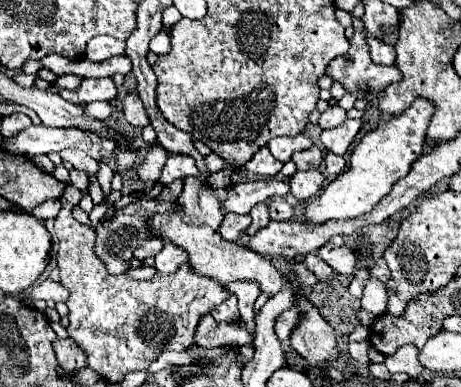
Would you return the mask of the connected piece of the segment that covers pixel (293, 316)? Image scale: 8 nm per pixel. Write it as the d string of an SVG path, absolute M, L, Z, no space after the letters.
M290 308L290 310L282 312L282 316L278 316L274 328L276 328L276 336L280 342L288 342L290 332L296 326L296 322L298 322L298 312L294 308Z

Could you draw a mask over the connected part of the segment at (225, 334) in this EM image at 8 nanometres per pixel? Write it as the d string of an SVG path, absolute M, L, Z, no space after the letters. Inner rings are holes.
M208 314L208 316L202 316L202 320L196 328L194 340L196 340L196 344L200 344L204 348L214 348L214 346L226 346L226 344L242 346L242 344L252 342L252 336L246 332L244 326L216 322Z

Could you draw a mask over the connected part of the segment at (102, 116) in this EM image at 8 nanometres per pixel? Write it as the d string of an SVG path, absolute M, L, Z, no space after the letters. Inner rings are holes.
M94 102L94 104L84 104L82 110L86 112L86 116L96 118L96 120L106 120L112 114L110 106L104 106L102 102Z

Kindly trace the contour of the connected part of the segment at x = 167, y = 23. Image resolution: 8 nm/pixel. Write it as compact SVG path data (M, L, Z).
M174 6L166 8L162 13L162 22L167 29L171 28L180 18L182 18L182 15Z

